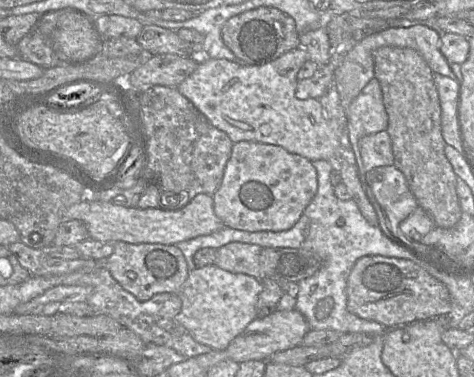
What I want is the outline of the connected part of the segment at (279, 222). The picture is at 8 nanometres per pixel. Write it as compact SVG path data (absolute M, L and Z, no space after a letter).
M240 141L233 144L221 185L212 195L214 212L225 226L234 229L250 232L285 231L291 229L300 219L305 208L316 195L317 188L317 171L307 158L288 152L279 145Z

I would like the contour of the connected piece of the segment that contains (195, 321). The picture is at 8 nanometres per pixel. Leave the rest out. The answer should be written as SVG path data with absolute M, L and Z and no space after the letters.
M215 264L196 267L189 271L180 293L182 308L177 315L177 321L197 342L212 349L224 350L259 316L257 299L261 291L261 281L251 275L233 273Z

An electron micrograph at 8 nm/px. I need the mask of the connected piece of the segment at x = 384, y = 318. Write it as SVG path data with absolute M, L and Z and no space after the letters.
M380 255L363 256L354 264L347 281L347 308L356 316L395 328L417 321L447 317L453 310L446 285L412 260Z

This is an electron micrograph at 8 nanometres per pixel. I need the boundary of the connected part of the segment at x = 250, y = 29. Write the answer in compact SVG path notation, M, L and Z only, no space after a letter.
M268 6L232 16L223 25L221 33L224 44L247 65L271 62L300 46L294 19L285 12Z

